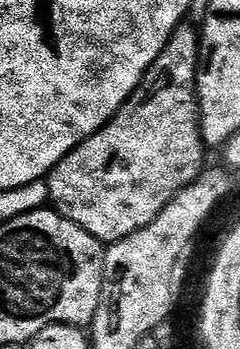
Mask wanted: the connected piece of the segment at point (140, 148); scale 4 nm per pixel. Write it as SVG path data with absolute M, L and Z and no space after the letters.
M183 26L177 28L168 42L168 46L160 54L160 58L154 63L152 80L154 76L154 85L150 88L150 93L139 102L135 108L127 107L118 113L106 127L97 132L95 136L90 136L80 147L74 148L73 151L61 160L55 168L52 169L48 177L49 185L49 203L53 211L59 212L64 218L76 222L88 234L95 236L103 245L109 246L117 243L118 240L126 239L137 231L144 230L151 222L164 210L178 194L183 192L188 186L192 186L198 181L204 169L207 167L206 151L207 145L202 139L202 122L198 110L198 69L200 67L200 32L197 27L189 28Z

